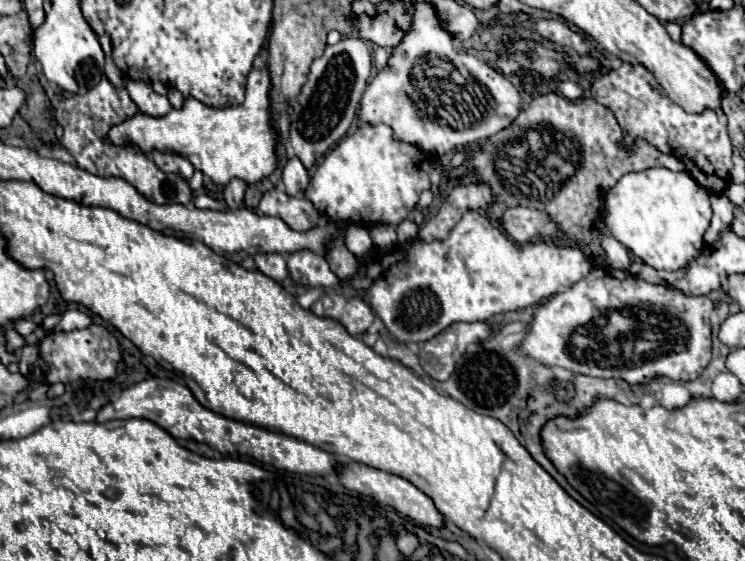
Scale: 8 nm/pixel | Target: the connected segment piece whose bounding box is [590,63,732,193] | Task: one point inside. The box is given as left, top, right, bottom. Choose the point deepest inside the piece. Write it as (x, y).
(699, 140)

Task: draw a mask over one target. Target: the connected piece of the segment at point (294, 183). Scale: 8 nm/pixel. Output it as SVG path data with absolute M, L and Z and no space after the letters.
M292 157L286 161L282 169L282 183L286 187L288 195L302 195L310 183L306 167L300 163L300 159Z

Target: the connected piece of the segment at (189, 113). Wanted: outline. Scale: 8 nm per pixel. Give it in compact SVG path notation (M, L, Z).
M264 65L260 71L252 69L248 73L248 85L246 85L246 101L238 107L208 107L198 99L184 99L180 109L172 109L168 115L164 117L150 117L144 113L134 115L132 119L124 121L122 125L116 125L110 129L108 137L112 139L114 145L124 145L124 143L134 143L138 145L144 153L150 153L154 149L160 151L172 151L178 153L182 157L188 157L188 161L200 169L206 177L210 177L216 185L228 185L232 179L242 179L246 185L258 183L264 177L270 177L276 169L278 169L278 135L276 129L272 125L272 109L270 109L270 89L272 89L272 81L270 81L270 71L268 65Z

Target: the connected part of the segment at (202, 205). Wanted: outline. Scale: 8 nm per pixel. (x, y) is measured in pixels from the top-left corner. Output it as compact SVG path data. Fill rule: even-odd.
M204 193L196 195L196 197L192 199L192 203L194 203L194 205L198 207L198 209L226 209L224 201L218 201L218 199L212 199L212 197L204 195Z

